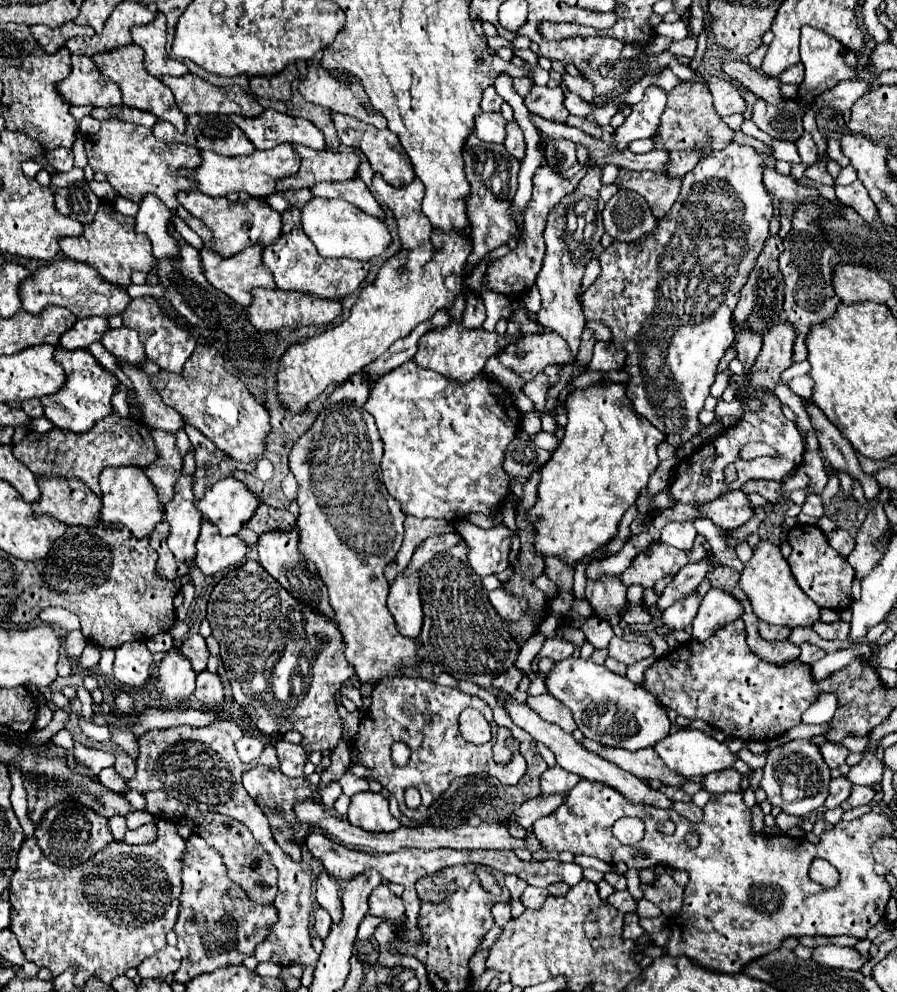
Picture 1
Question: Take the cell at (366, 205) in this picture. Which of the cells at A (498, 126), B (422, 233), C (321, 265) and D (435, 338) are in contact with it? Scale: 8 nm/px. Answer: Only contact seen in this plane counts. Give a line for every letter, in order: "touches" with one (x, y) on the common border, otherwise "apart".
A: apart
B: touches (377, 199)
C: apart
D: apart

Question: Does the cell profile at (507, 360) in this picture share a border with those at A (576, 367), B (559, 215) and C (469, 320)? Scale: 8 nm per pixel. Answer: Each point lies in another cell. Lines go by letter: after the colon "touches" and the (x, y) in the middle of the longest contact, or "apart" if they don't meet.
A: touches (558, 365)
B: touches (562, 339)
C: apart

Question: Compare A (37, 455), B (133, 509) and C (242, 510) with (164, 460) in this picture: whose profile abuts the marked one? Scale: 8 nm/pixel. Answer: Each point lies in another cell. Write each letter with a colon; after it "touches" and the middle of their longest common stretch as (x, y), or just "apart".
A: touches (154, 447)
B: touches (153, 486)
C: apart

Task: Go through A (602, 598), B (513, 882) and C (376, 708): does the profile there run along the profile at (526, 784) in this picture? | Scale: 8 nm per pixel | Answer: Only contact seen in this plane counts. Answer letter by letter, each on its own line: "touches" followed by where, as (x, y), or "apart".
A: apart
B: apart
C: touches (481, 773)

